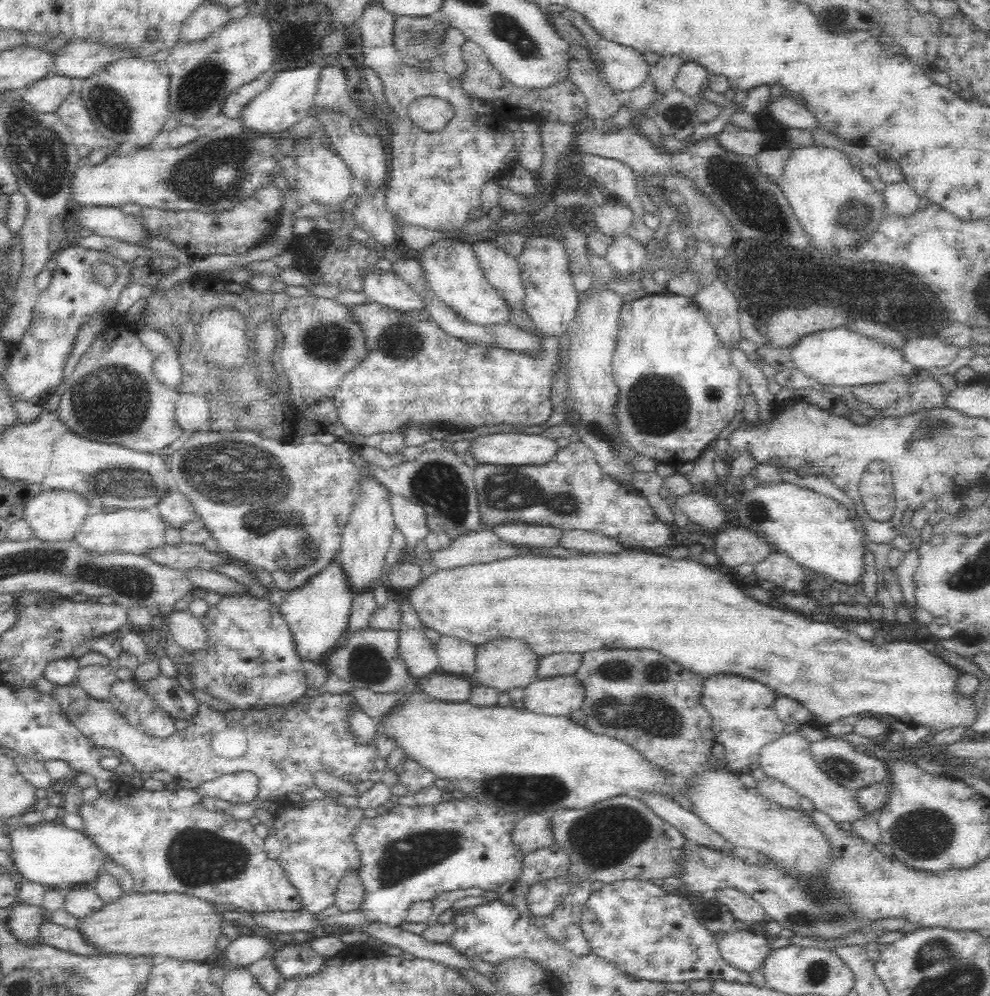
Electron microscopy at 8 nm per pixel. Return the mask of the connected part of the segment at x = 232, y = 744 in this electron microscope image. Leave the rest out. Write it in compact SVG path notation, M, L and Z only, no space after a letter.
M73 685L67 686L55 686L55 690L53 691L52 698L59 704L62 712L64 712L65 716L70 720L70 723L86 738L89 738L97 747L104 746L110 748L113 752L120 752L120 754L126 756L126 760L134 766L134 770L138 773L142 772L152 772L152 771L161 771L168 772L170 776L173 776L174 781L180 784L180 788L188 788L188 789L198 789L200 786L203 786L206 782L212 782L212 780L216 780L216 778L220 778L225 774L232 773L254 773L258 777L260 792L258 792L258 798L254 800L254 802L249 805L234 805L228 806L228 808L234 808L234 819L239 821L249 821L252 817L255 816L256 812L260 808L268 808L270 803L282 803L285 798L292 793L301 794L309 789L316 788L316 781L314 778L314 774L316 772L327 772L334 776L334 778L339 778L340 780L346 781L352 785L358 786L360 788L365 788L369 785L370 774L375 771L374 762L378 759L377 746L374 745L362 745L360 743L356 743L356 739L352 737L352 733L350 733L347 715L349 714L349 704L346 701L347 697L343 696L343 694L328 694L322 693L318 694L318 696L314 696L314 698L307 699L306 694L302 696L298 700L294 700L294 702L288 704L287 706L282 707L272 707L267 708L266 710L254 711L252 709L246 711L240 710L229 710L226 712L222 712L217 710L213 706L209 705L206 702L202 702L196 700L197 710L196 715L193 715L190 719L187 719L188 726L186 726L185 730L176 730L174 733L170 734L168 738L158 738L153 736L148 736L146 733L141 732L140 730L131 726L122 714L119 714L113 707L112 703L108 700L98 700L91 698L88 694L82 689Z

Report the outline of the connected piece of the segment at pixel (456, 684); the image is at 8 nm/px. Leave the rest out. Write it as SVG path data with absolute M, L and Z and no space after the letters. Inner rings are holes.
M445 672L434 673L428 677L428 680L416 681L416 686L420 686L430 699L440 699L444 702L466 702L470 699L473 687L468 680Z

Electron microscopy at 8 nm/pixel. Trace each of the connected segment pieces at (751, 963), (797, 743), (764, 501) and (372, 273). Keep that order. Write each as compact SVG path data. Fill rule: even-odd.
M733 931L718 941L718 950L726 964L742 972L754 973L760 971L764 958L768 956L771 940L760 934Z
M797 732L783 734L760 748L756 767L760 768L766 777L782 782L800 797L811 800L816 809L826 813L834 822L852 822L860 816L866 816L867 812L860 809L856 803L855 792L843 788L831 780L823 769L816 765L808 746L810 746L810 741L802 734Z
M782 480L780 482L760 482L751 490L743 487L740 490L738 501L734 504L738 511L740 526L756 531L764 537L764 540L772 545L774 552L784 552L808 572L819 572L838 584L854 585L854 582L861 580L862 554L864 554L864 545L868 543L866 531L858 519L856 521L850 519L846 508L838 501L812 489Z
M376 268L370 269L365 276L363 292L369 301L404 314L425 310L423 298L392 271L382 273Z

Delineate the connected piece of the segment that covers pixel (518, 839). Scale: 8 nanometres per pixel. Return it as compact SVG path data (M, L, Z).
M529 814L519 818L512 830L512 845L524 856L554 845L548 817Z

